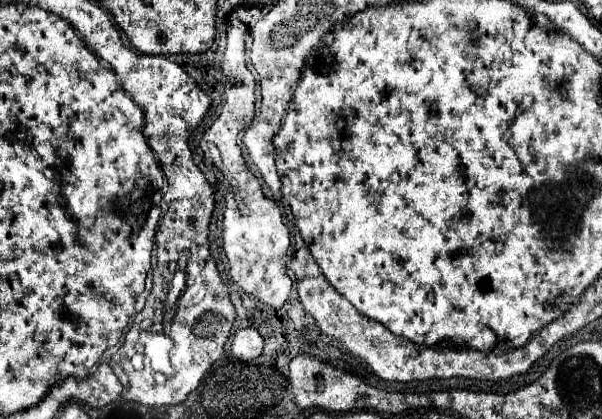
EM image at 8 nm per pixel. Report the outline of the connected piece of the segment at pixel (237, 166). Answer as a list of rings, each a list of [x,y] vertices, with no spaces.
[[[239,21],[235,25],[231,25],[231,29],[227,31],[227,47],[223,51],[223,63],[221,63],[221,73],[223,73],[223,91],[225,91],[225,105],[221,109],[221,115],[217,117],[217,121],[205,131],[203,139],[201,139],[201,149],[205,149],[205,159],[207,163],[215,165],[227,179],[229,183],[229,193],[225,195],[225,217],[223,217],[223,251],[229,259],[229,275],[231,279],[251,297],[259,299],[261,303],[273,307],[273,309],[281,309],[289,297],[291,291],[291,279],[285,271],[285,253],[289,247],[289,229],[283,225],[279,207],[275,205],[275,201],[265,199],[261,185],[257,181],[257,177],[247,169],[241,149],[237,145],[237,135],[243,127],[247,127],[255,115],[255,77],[251,75],[251,71],[247,69],[243,55],[245,55],[245,33],[247,27]]]

